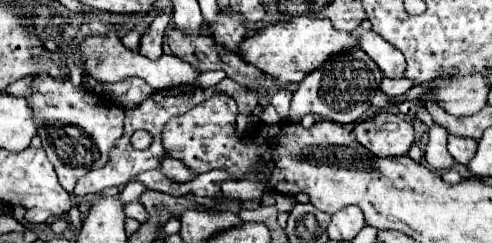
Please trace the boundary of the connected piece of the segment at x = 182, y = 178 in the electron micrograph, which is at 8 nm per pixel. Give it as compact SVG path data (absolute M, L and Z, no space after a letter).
M169 155L163 157L161 161L161 171L171 179L171 181L177 181L177 183L187 183L187 181L193 181L197 177L195 171L187 169L187 165L181 165L179 159L173 159Z

